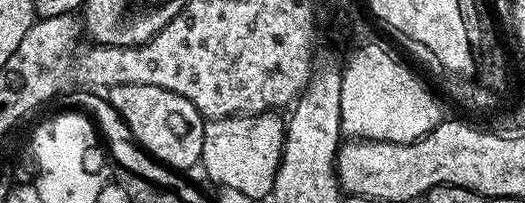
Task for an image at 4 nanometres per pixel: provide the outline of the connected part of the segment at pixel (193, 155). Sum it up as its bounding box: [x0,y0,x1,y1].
[107,84,206,170]

